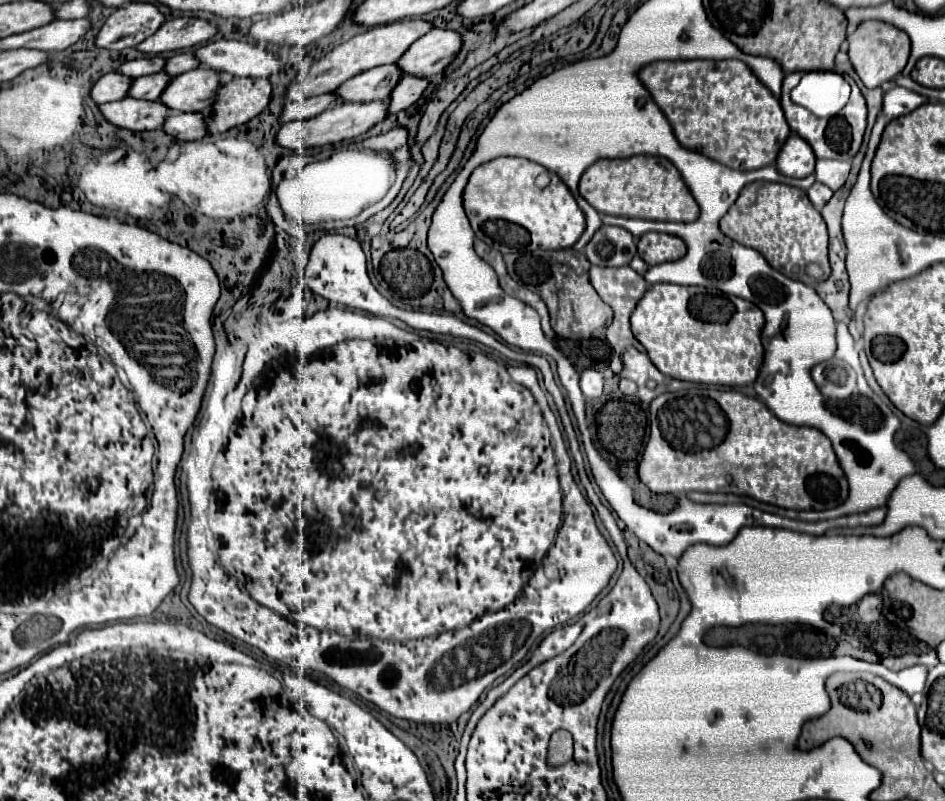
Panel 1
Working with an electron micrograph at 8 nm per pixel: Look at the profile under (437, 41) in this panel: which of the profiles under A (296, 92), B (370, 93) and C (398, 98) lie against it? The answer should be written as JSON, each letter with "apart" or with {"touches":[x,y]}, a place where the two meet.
{"A":{"touches":[412,43]},"B":{"touches":[400,68]},"C":{"touches":[417,75]}}

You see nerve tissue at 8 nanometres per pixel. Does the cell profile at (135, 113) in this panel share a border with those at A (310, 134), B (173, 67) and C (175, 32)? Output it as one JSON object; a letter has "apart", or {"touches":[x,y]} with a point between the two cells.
{"A":"apart","B":"apart","C":"apart"}

